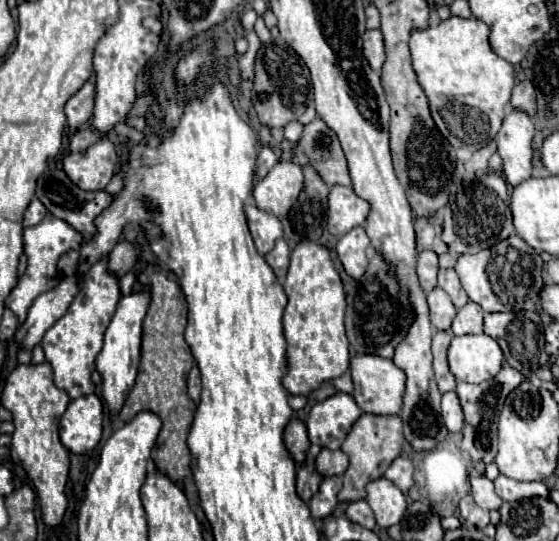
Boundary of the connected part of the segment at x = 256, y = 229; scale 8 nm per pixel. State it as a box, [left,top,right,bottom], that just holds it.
[245,203,283,255]

